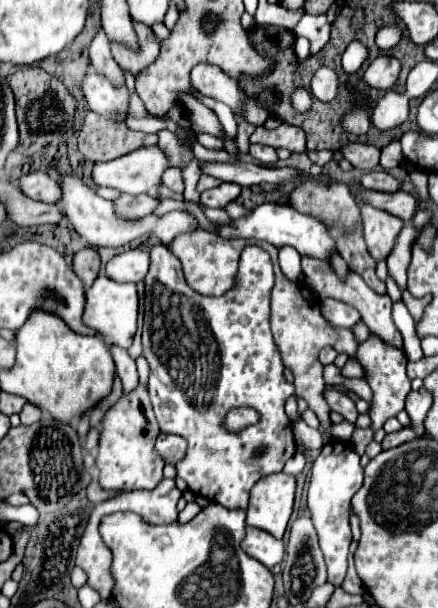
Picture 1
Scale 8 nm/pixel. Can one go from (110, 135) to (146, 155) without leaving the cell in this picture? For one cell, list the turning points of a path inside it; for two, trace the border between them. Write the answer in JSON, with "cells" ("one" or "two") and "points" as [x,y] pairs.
{"cells":"two","points":[[93,164],[118,158],[141,146],[158,144]]}

